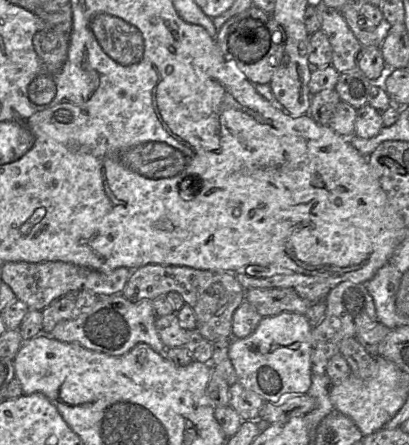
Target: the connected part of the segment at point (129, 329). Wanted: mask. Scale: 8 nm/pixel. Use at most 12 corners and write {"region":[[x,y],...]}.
{"region":[[97,296],[49,335],[122,356],[139,343],[165,354],[152,301]]}

